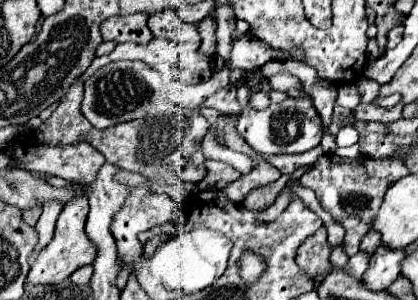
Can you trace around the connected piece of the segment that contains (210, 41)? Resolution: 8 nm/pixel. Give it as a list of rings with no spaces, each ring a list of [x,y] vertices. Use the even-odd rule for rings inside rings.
[[[206,17],[198,23],[198,31],[202,37],[202,53],[214,55],[216,53],[216,23],[210,17]]]

